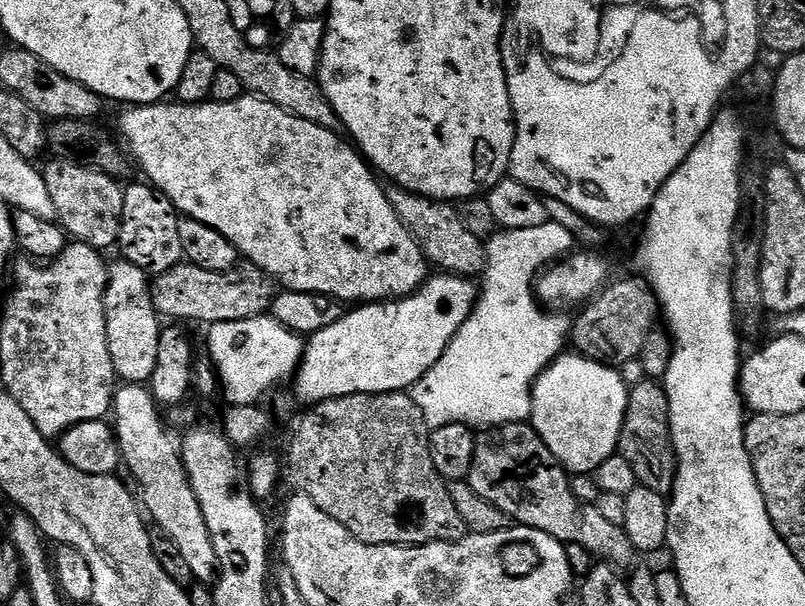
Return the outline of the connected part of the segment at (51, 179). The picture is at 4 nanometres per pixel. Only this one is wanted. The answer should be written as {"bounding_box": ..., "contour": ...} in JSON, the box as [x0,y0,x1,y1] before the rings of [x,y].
{"bounding_box":[42,158,124,250],"contour":[[[52,158],[49,161],[48,165],[43,165],[42,171],[60,227],[73,241],[101,250],[115,249],[122,230],[124,188],[121,181],[72,160]]]}

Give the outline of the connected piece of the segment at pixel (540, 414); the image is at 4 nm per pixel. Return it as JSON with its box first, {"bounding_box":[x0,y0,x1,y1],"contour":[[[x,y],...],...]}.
{"bounding_box":[530,354,629,473],"contour":[[[561,354],[555,362],[536,379],[532,387],[532,415],[530,423],[536,433],[546,442],[550,454],[558,458],[558,462],[569,473],[595,473],[614,455],[620,447],[620,431],[628,405],[629,385],[619,376],[615,367],[607,363],[590,360],[587,356],[579,354]]]}

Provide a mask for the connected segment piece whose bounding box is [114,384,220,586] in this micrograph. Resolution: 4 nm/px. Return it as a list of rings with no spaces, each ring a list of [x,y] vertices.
[[[138,384],[117,387],[114,431],[120,444],[122,464],[125,469],[128,467],[129,474],[136,479],[135,487],[138,489],[143,511],[150,520],[152,515],[151,523],[156,523],[172,539],[181,562],[193,576],[191,579],[212,586],[215,585],[220,571],[214,542],[210,538],[210,530],[206,530],[206,518],[202,518],[194,486],[186,474],[181,441],[175,440],[168,433],[167,426],[160,421],[159,411],[161,409],[147,387]]]

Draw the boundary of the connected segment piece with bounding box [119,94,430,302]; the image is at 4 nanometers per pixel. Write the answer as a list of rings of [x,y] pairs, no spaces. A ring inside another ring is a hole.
[[[245,94],[244,97],[235,102],[226,102],[225,104],[218,104],[215,102],[205,102],[203,104],[181,104],[179,102],[161,102],[159,104],[146,104],[143,106],[128,106],[123,109],[124,113],[120,116],[120,132],[119,135],[122,137],[123,143],[126,145],[127,151],[131,154],[136,162],[140,166],[141,170],[144,171],[143,179],[147,183],[151,184],[152,187],[157,188],[162,194],[166,194],[166,198],[170,198],[170,202],[176,207],[177,213],[183,214],[194,218],[198,222],[206,222],[206,226],[210,226],[214,230],[218,230],[218,234],[226,234],[226,238],[230,238],[230,242],[234,242],[234,246],[240,252],[241,257],[247,263],[258,266],[262,271],[271,276],[273,281],[277,285],[283,286],[289,292],[313,292],[315,296],[330,296],[333,300],[341,302],[349,302],[348,300],[356,300],[352,302],[391,302],[394,300],[403,300],[405,296],[412,295],[413,292],[422,287],[425,280],[430,275],[430,265],[428,259],[424,256],[423,250],[420,248],[420,243],[416,240],[416,237],[410,234],[410,230],[404,225],[398,218],[398,214],[394,210],[394,206],[390,206],[388,201],[387,191],[382,187],[379,188],[376,185],[378,176],[375,171],[370,167],[367,160],[360,155],[359,151],[343,135],[337,134],[333,129],[323,128],[318,126],[314,122],[306,122],[306,118],[298,118],[293,112],[287,112],[282,110],[278,106],[274,106],[270,102],[261,100],[259,96],[251,94]]]

